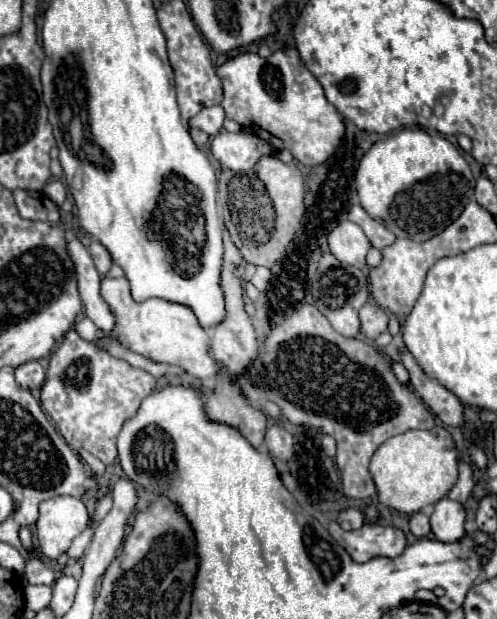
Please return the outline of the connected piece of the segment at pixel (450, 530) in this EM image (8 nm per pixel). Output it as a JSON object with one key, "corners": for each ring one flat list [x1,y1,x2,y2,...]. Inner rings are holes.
{"corners":[[441,498,431,514,431,530,441,542,455,542,465,534,465,510,451,498]]}

